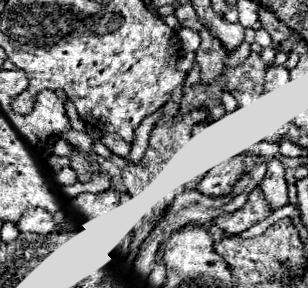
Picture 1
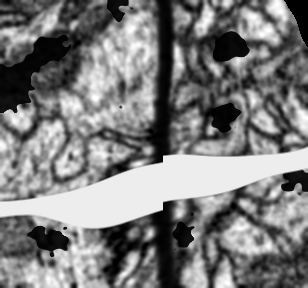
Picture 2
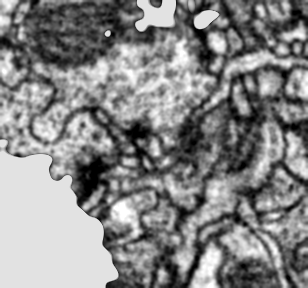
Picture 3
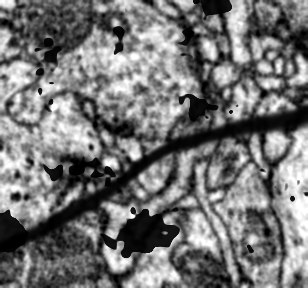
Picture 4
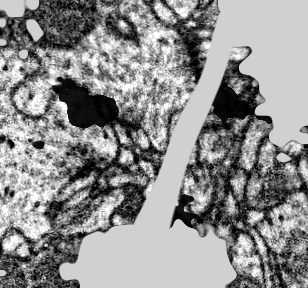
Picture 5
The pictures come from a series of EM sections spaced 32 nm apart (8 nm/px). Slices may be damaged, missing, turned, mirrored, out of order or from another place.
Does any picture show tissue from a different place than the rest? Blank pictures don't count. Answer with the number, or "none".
none

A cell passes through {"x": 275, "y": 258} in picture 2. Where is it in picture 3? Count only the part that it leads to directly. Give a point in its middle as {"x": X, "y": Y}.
{"x": 249, "y": 274}

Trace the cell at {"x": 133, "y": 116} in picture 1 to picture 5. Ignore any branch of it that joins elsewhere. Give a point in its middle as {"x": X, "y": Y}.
{"x": 87, "y": 27}

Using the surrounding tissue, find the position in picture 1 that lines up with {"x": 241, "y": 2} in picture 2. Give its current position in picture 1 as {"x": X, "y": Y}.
{"x": 280, "y": 64}

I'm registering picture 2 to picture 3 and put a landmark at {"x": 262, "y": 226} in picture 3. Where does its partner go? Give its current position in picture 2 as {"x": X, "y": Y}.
{"x": 265, "y": 214}

